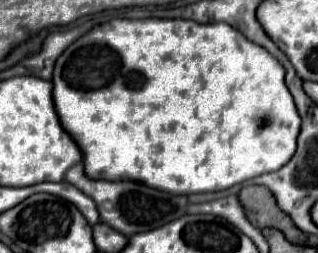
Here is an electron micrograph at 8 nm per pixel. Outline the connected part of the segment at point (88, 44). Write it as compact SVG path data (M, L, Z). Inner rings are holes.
M149 17L149 19L111 19L107 23L101 23L101 25L95 25L89 33L85 33L83 37L79 37L75 43L71 43L57 59L55 63L55 71L53 71L53 103L55 103L55 111L59 115L59 121L65 129L71 131L73 135L73 141L79 143L81 147L81 153L83 153L83 165L85 165L85 173L91 175L91 179L104 179L109 181L137 181L147 185L147 187L159 189L159 191L169 191L173 195L191 195L191 193L207 193L207 191L223 191L223 189L229 189L237 183L243 183L247 179L253 179L257 175L263 175L263 173L271 173L271 171L277 171L281 169L289 157L295 153L295 147L297 147L297 135L299 135L299 125L301 125L301 119L299 119L299 113L295 109L295 103L293 103L293 97L289 93L289 89L285 87L285 69L277 63L277 59L273 55L269 55L263 47L257 47L255 43L249 43L249 39L245 39L245 35L239 35L237 31L233 31L233 27L229 27L227 23L195 23L195 21L187 21L187 19L155 19L155 17Z

